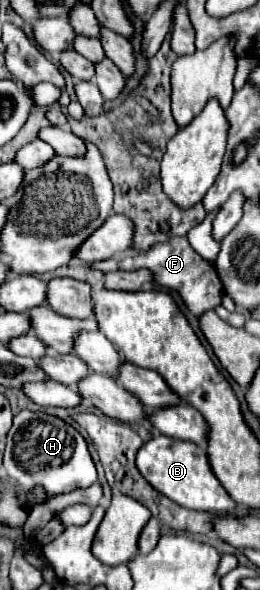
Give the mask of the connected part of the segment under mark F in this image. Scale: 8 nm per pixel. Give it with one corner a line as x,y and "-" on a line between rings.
188,237
186,239
170,239
170,243
156,243
154,247
150,247
150,251
128,255
118,263
118,269
126,269
126,271
148,269
148,271
152,271
154,281
160,287
176,291
182,297
188,311
194,313
196,317
202,315
204,311
210,311
216,305
220,305
220,299
224,295
224,287
222,287
222,283
218,279
216,267
212,263
208,263
206,259
202,259
190,247

